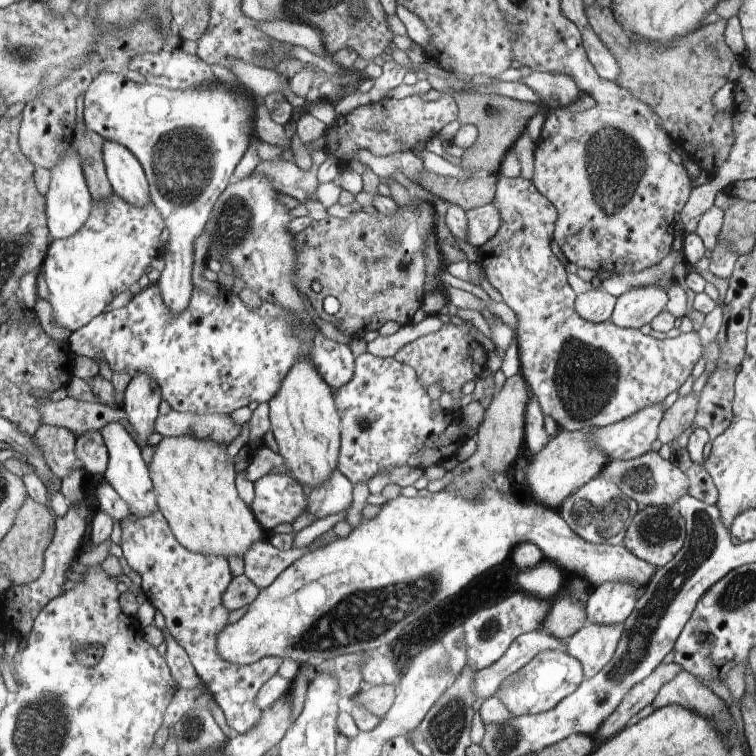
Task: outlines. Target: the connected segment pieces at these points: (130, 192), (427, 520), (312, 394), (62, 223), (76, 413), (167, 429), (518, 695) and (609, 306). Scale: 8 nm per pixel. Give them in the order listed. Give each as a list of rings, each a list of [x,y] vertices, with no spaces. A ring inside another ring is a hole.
[[[105,138],[103,156],[114,192],[133,206],[145,206],[147,202],[152,202],[146,170],[127,146]]]
[[[491,484],[480,488],[479,496],[469,500],[453,488],[451,485],[448,489],[419,497],[399,495],[371,511],[373,519],[352,529],[346,537],[301,556],[279,574],[271,586],[260,591],[237,622],[229,624],[219,634],[219,656],[237,666],[252,665],[269,657],[295,660],[301,667],[307,667],[341,655],[355,654],[355,651],[365,652],[391,644],[411,622],[461,592],[489,568],[507,560],[515,547],[525,542],[540,546],[544,556],[558,564],[568,577],[584,578],[593,588],[607,582],[631,582],[645,587],[658,572],[656,566],[640,559],[624,544],[587,542],[569,528],[560,511],[544,507],[530,497],[517,498],[510,491],[505,496]]]
[[[303,358],[289,370],[278,394],[269,402],[272,422],[271,440],[277,451],[285,458],[290,475],[299,481],[299,484],[310,486],[312,489],[323,486],[331,478],[331,474],[338,469],[339,458],[341,458],[342,415],[339,414],[335,395],[335,388],[329,386],[322,374],[319,374],[319,370],[315,368],[315,364],[307,358]]]
[[[71,144],[67,148],[67,152],[63,154],[63,158],[59,160],[59,164],[51,171],[51,180],[45,194],[48,227],[50,228],[51,237],[54,239],[69,238],[69,236],[77,234],[81,230],[81,226],[87,222],[87,218],[93,210],[94,200],[89,190],[85,170],[83,170],[81,154],[75,147],[74,144]]]
[[[67,396],[64,400],[43,402],[39,405],[40,414],[45,425],[68,428],[79,437],[93,430],[101,430],[111,422],[129,421],[126,410],[116,409],[110,404],[85,402]],[[43,405],[43,408],[40,408]]]
[[[171,411],[159,415],[155,430],[163,437],[195,436],[201,440],[215,440],[219,444],[231,444],[241,434],[241,424],[237,424],[228,414],[193,414]]]
[[[545,650],[518,672],[519,680],[503,688],[500,698],[501,702],[517,717],[538,715],[554,709],[564,698],[577,692],[586,679],[582,662],[562,650]]]
[[[590,290],[579,293],[576,301],[577,312],[589,322],[609,321],[614,313],[618,298],[603,290]]]

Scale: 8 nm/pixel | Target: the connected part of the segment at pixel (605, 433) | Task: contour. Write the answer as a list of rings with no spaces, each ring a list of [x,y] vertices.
[[[662,402],[651,404],[637,414],[606,427],[593,430],[591,439],[609,459],[628,461],[653,450],[666,411]]]

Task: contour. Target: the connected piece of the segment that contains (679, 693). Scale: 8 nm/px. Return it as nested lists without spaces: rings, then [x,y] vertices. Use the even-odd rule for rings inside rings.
[[[687,670],[663,685],[653,702],[653,708],[657,710],[671,704],[681,704],[685,708],[692,708],[697,714],[703,714],[703,718],[709,718],[715,722],[715,726],[719,726],[719,732],[729,728],[725,703]]]

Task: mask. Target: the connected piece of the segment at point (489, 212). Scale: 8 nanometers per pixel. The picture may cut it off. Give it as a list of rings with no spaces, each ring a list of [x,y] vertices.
[[[491,203],[468,211],[469,236],[467,243],[480,247],[487,244],[501,228],[501,214]]]

